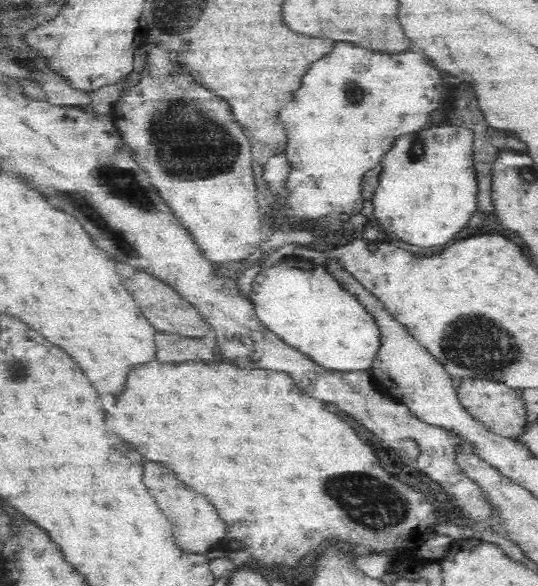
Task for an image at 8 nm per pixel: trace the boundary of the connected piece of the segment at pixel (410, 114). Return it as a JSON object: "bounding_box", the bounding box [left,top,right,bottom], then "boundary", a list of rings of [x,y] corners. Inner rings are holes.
{"bounding_box":[277,42,443,225],"boundary":[[[337,42],[337,44],[333,46],[333,50],[331,50],[325,58],[321,58],[321,60],[317,60],[317,62],[313,62],[313,64],[309,66],[307,74],[303,76],[301,88],[295,90],[293,100],[291,100],[287,106],[283,106],[283,110],[281,110],[281,114],[279,114],[279,120],[281,120],[281,124],[285,126],[289,144],[289,146],[286,146],[285,152],[287,152],[287,154],[285,155],[293,168],[291,168],[291,178],[287,180],[287,182],[289,182],[287,185],[289,185],[291,192],[287,196],[282,197],[280,206],[277,208],[277,215],[283,214],[285,217],[289,217],[291,224],[296,225],[303,220],[317,220],[317,218],[329,216],[329,214],[333,212],[339,212],[339,214],[341,214],[343,213],[343,208],[345,208],[345,212],[359,212],[359,210],[361,210],[361,196],[359,196],[357,192],[360,190],[359,182],[361,182],[361,176],[369,170],[369,166],[375,168],[375,166],[379,165],[383,154],[391,148],[391,144],[395,142],[395,138],[403,136],[403,134],[411,134],[423,130],[425,124],[429,122],[429,114],[439,108],[441,98],[443,98],[443,76],[441,76],[441,72],[433,66],[433,62],[427,60],[423,54],[411,52],[411,50],[401,52],[401,54],[385,54],[385,52],[367,50],[367,48],[361,48],[361,46],[351,46],[351,42]],[[361,88],[363,88],[363,98],[359,100],[359,104],[351,104],[351,98],[349,98],[347,94],[343,94],[343,92],[361,92]]]}

